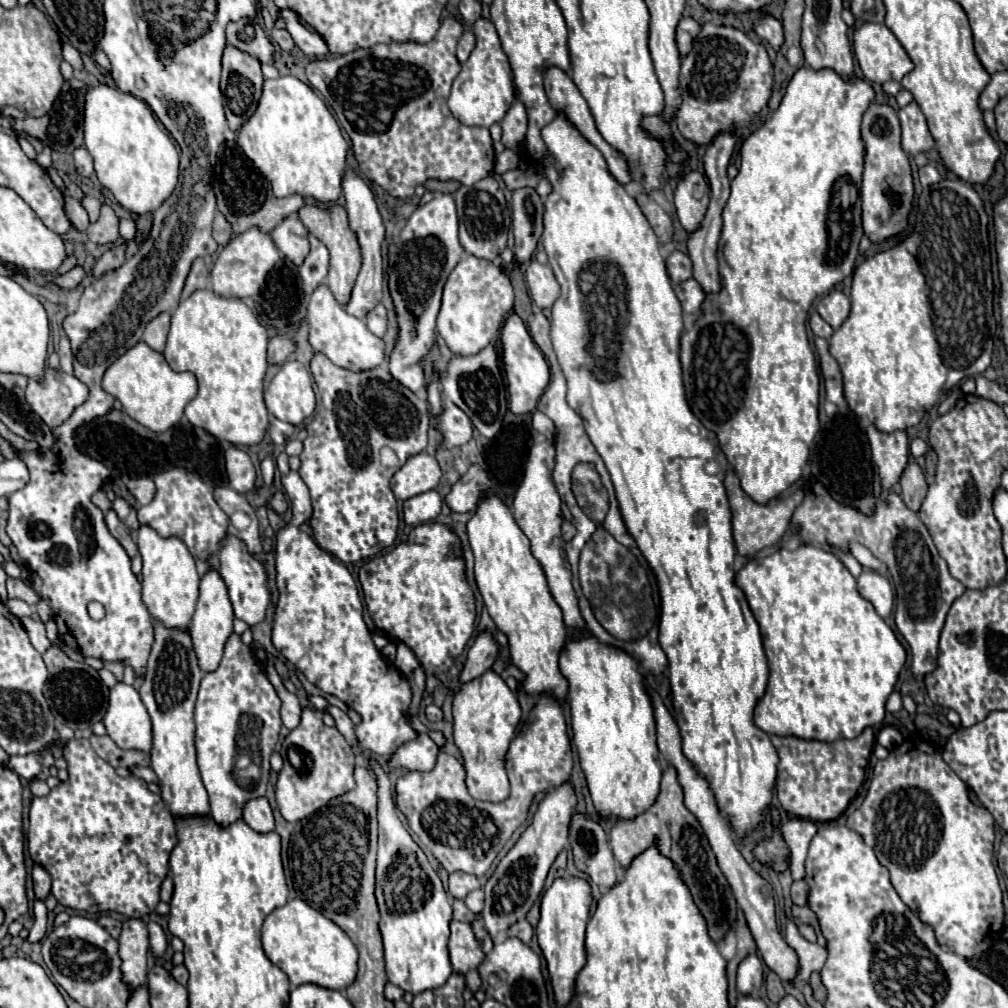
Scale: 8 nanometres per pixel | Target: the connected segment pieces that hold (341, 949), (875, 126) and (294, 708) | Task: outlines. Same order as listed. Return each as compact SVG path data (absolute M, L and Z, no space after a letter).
M298 898L290 900L282 908L276 908L264 920L262 946L268 960L288 976L292 986L310 982L332 990L344 990L356 978L358 950L348 934Z
M872 102L864 116L862 116L862 142L864 142L864 178L862 178L862 222L864 222L864 232L872 242L882 242L888 236L896 236L906 228L906 220L912 208L912 198L914 198L914 186L912 186L912 174L910 174L910 162L906 152L900 146L900 120L898 114L892 106L888 104L878 104Z
M270 664L266 672L268 672L270 684L276 688L276 694L278 694L280 700L282 700L282 712L280 712L280 714L282 714L282 724L284 724L288 730L294 730L294 728L300 724L300 714L302 714L300 702L298 702L296 694L290 694L290 692L284 688L280 676L278 676L276 670L274 670L274 664Z

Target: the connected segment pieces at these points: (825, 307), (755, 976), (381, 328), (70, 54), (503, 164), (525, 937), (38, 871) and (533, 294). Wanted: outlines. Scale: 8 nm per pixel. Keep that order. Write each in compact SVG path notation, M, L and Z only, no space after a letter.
M832 290L818 302L816 310L836 330L850 314L850 298L838 290Z
M750 954L738 966L738 992L742 996L752 996L762 988L762 984L764 984L762 962L758 960L756 954Z
M378 304L378 306L366 316L366 324L368 324L368 328L370 328L376 336L384 336L384 334L386 334L388 316L386 316L384 304Z
M62 42L62 56L64 56L64 60L68 60L76 70L78 70L78 68L82 68L80 52L78 52L70 42Z
M505 149L502 153L496 155L494 173L501 175L510 169L518 168L518 165L518 154L513 150Z
M520 920L520 922L516 922L516 924L510 926L508 936L514 936L514 938L522 940L524 944L528 944L530 938L532 938L532 926L530 926L526 920Z
M38 864L32 870L32 880L34 880L34 894L36 900L46 900L50 894L50 876L48 872L44 872L44 868L40 868Z
M532 260L528 266L526 266L526 284L528 284L528 294L532 298L532 302L542 308L542 310L548 310L556 296L560 294L560 286L556 282L556 276L552 272L550 266L546 264L540 264L536 260Z

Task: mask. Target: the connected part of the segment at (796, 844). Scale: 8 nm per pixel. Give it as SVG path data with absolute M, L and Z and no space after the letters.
M792 818L782 824L782 836L790 848L790 872L793 880L802 880L805 876L808 844L814 834L816 834L816 824L810 820Z

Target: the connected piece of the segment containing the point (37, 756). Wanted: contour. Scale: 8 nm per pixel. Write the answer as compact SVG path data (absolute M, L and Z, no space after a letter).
M32 752L26 756L12 756L8 768L26 780L34 780L42 772L42 752Z

